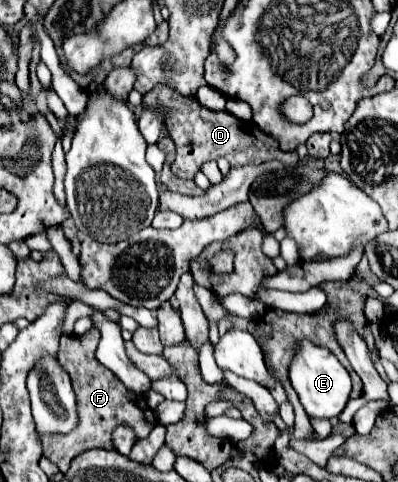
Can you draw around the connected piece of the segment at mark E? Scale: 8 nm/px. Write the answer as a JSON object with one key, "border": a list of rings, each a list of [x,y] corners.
{"border":[[[303,341],[301,351],[293,357],[289,365],[289,379],[293,389],[299,395],[299,401],[309,417],[331,419],[335,421],[345,409],[351,393],[351,377],[347,369],[337,361],[337,357],[329,349],[321,349],[309,341]]]}

